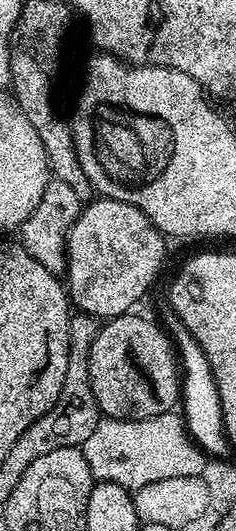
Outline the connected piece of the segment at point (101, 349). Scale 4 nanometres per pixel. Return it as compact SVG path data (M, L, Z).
M136 315L105 319L90 346L90 386L105 417L149 419L173 411L182 400L182 365L171 335L157 321Z

